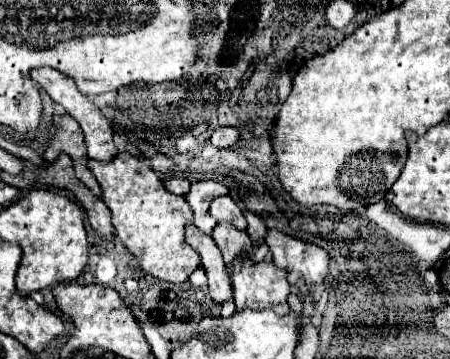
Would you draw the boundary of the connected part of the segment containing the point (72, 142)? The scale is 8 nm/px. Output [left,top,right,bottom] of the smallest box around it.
[44,115,102,197]

